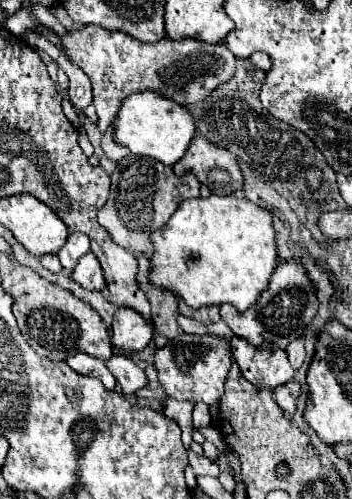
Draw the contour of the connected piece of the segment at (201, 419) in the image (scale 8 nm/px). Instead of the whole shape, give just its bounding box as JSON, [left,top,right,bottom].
[193,403,211,429]

